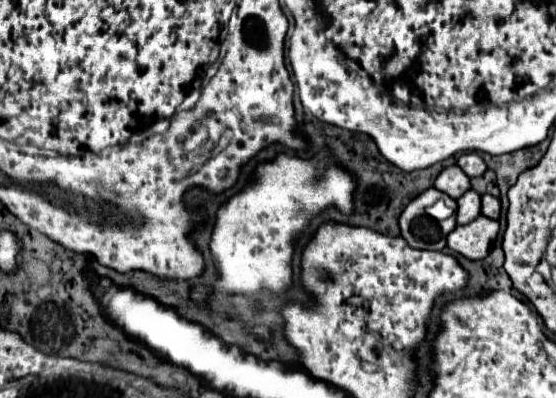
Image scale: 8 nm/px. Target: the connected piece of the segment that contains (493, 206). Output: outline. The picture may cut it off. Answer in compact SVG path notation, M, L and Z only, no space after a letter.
M485 194L485 196L481 196L481 202L483 202L481 204L481 214L497 220L499 214L501 214L501 202L499 202L499 198Z

